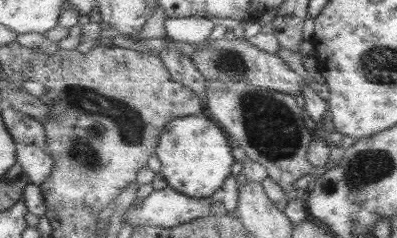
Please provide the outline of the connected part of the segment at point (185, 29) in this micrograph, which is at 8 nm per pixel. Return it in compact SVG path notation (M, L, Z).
M198 16L166 18L166 36L176 39L176 42L198 44L219 34L219 28L212 23L211 18Z

